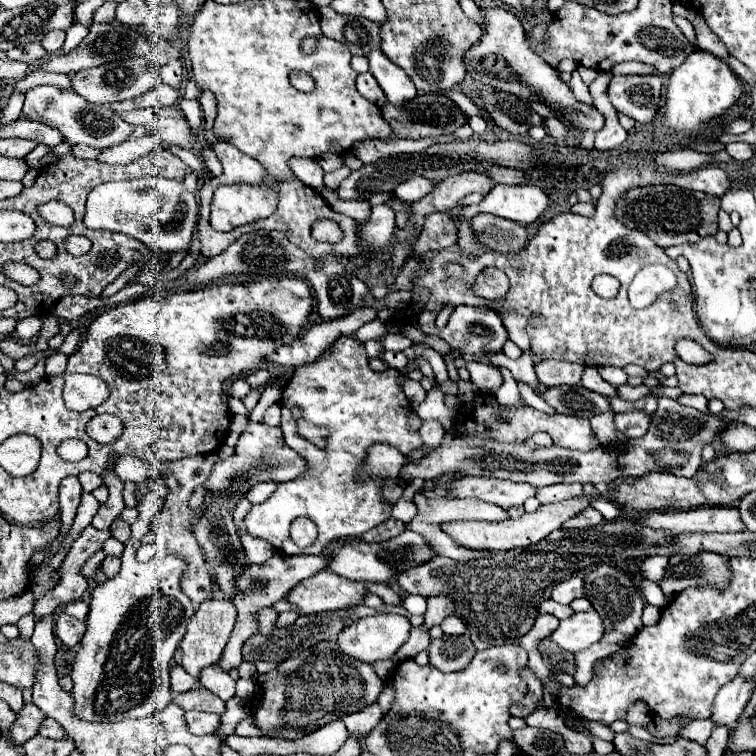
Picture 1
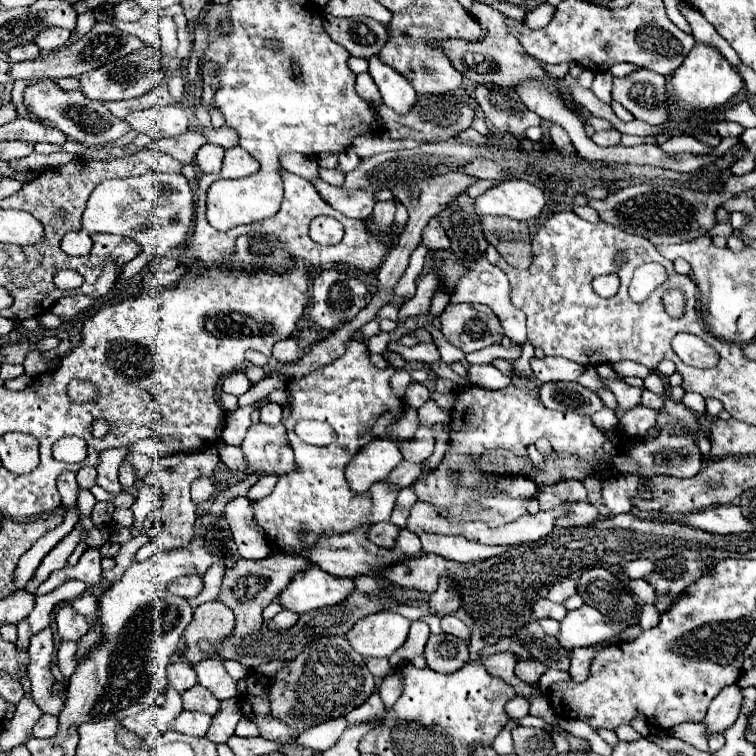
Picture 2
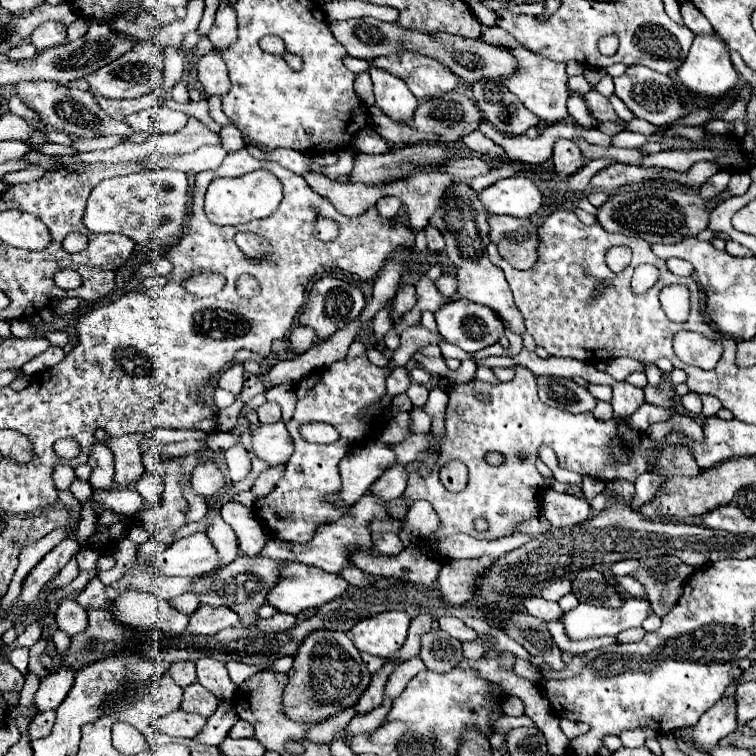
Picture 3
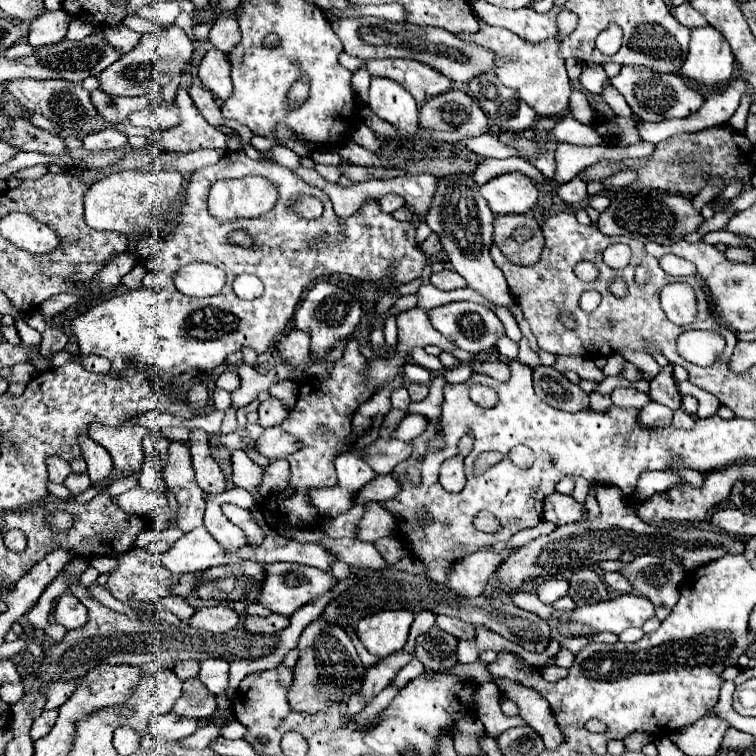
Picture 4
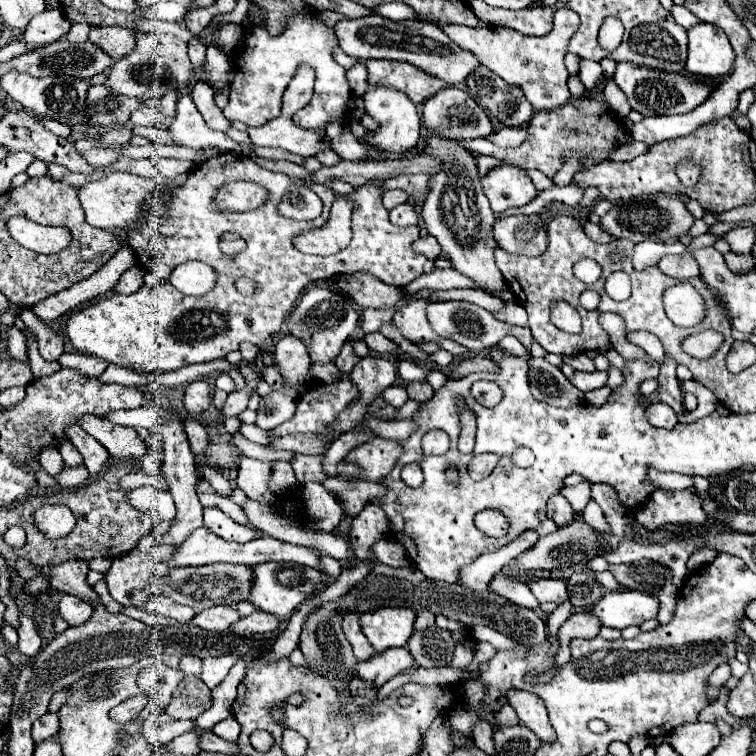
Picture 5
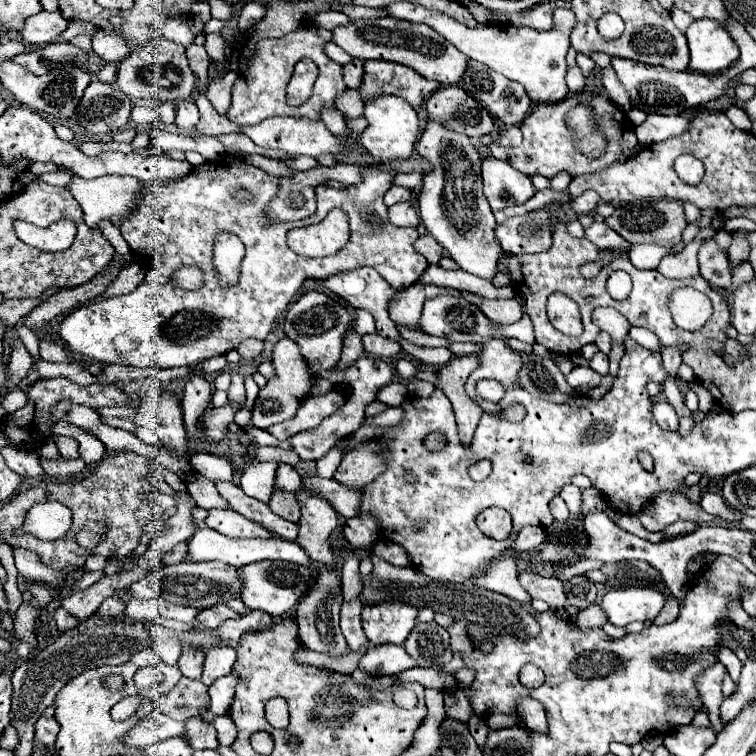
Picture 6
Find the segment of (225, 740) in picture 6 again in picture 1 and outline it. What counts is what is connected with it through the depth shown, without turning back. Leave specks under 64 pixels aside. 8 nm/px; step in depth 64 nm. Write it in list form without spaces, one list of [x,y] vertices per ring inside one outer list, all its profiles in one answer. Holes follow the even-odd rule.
[[[252,716],[244,718],[244,720],[236,726],[236,734],[238,734],[238,736],[260,736],[260,730],[258,730],[252,722],[254,722]]]

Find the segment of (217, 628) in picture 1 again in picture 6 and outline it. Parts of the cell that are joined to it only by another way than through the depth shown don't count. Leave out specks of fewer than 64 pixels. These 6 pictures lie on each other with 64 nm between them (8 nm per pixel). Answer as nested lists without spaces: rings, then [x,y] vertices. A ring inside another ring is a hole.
[[[214,604],[214,606],[210,606],[210,608],[204,608],[204,610],[200,610],[200,614],[198,614],[198,624],[202,626],[202,628],[210,628],[210,630],[214,630],[214,628],[218,628],[224,620],[228,620],[228,618],[238,618],[240,614],[238,612],[234,612],[234,610],[230,610],[228,606],[224,606],[224,604]]]

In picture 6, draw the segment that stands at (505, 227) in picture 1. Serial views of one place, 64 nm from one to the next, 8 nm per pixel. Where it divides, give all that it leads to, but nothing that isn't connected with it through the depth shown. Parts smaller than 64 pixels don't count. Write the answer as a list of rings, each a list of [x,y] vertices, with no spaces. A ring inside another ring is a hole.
[[[548,208],[532,210],[524,216],[508,218],[496,228],[496,236],[506,254],[536,254],[552,246],[552,220]]]

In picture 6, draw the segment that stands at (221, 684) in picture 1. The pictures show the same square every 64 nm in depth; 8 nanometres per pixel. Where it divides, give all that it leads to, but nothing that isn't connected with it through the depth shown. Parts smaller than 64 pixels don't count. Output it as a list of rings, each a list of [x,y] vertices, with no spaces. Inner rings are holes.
[[[210,648],[206,652],[206,660],[204,660],[204,672],[202,672],[202,682],[206,686],[210,686],[216,678],[226,676],[232,672],[232,662],[236,662],[236,652],[234,648]]]

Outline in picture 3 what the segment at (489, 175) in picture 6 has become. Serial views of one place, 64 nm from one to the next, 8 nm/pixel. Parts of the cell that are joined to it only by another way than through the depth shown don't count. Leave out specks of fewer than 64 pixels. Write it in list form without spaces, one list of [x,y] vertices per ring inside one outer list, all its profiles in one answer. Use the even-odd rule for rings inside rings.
[[[522,174],[498,180],[480,192],[480,200],[490,214],[530,218],[542,204],[542,194],[532,180]]]

